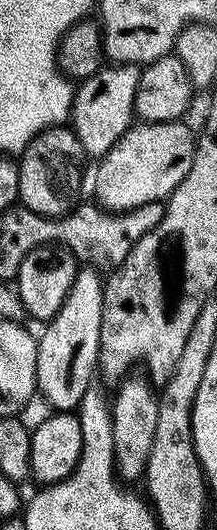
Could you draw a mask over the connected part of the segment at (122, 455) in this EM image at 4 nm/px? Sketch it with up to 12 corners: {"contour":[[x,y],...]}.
{"contour":[[126,375],[110,404],[119,480],[146,473],[159,392]]}

